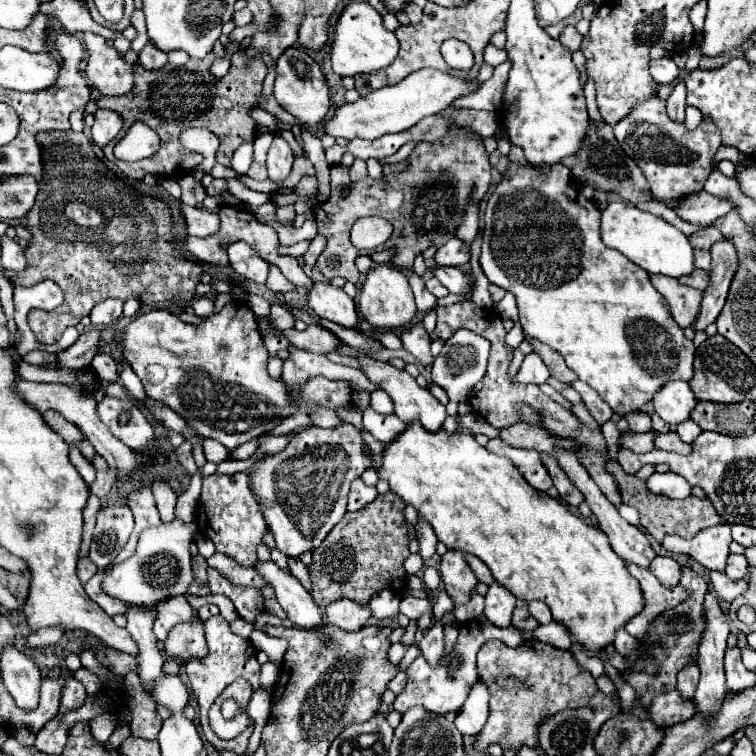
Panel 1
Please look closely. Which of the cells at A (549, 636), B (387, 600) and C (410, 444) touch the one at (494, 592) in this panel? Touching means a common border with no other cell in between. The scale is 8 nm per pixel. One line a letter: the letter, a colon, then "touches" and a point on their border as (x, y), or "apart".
A: apart
B: apart
C: touches (506, 588)

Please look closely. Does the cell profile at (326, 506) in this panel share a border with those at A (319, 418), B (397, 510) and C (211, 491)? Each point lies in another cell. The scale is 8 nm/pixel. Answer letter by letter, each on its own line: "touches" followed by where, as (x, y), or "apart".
A: touches (330, 428)
B: touches (329, 531)
C: touches (258, 499)

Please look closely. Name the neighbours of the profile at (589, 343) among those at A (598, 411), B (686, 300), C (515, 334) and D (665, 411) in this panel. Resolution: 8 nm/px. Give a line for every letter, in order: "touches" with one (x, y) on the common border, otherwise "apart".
A: touches (597, 393)
B: touches (665, 301)
C: touches (522, 327)
D: touches (667, 382)

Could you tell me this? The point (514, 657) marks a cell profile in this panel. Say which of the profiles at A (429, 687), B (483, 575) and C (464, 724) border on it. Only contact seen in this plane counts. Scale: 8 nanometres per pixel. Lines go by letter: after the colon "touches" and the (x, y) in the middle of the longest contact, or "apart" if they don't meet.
A: touches (489, 640)
B: apart
C: touches (488, 703)

